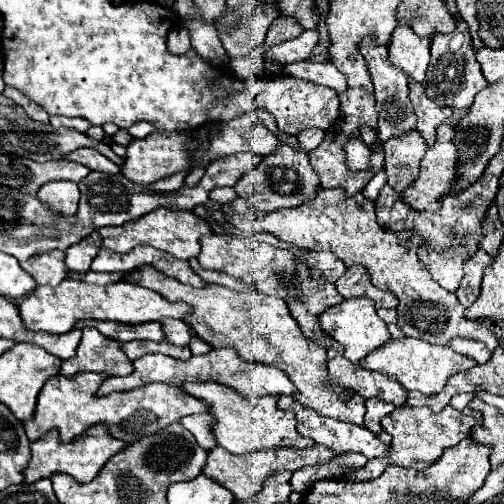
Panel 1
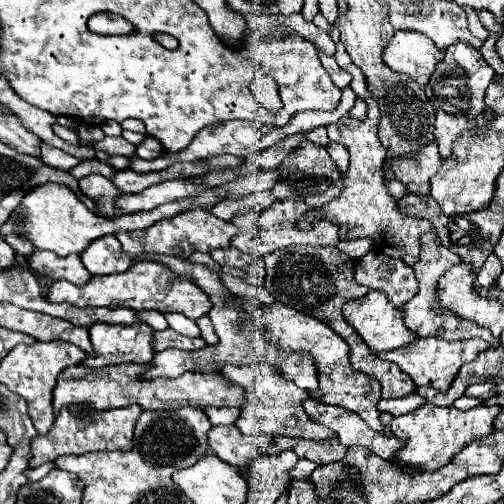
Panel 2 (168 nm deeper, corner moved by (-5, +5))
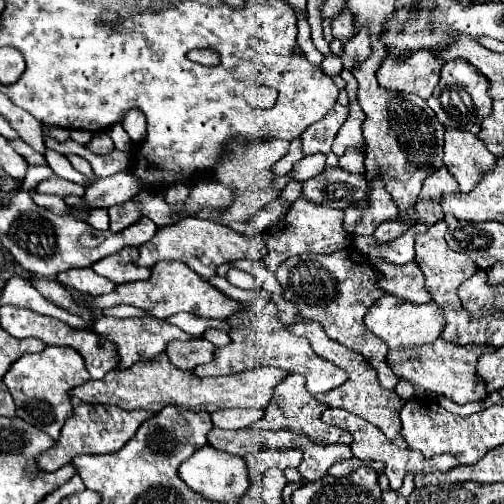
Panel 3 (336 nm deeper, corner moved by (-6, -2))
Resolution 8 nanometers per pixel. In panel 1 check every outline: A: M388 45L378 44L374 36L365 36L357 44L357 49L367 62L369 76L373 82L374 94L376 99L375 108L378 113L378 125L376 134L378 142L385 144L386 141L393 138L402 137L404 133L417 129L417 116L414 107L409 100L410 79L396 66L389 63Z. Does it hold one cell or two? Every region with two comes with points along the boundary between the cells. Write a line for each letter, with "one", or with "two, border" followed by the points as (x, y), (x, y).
A: one

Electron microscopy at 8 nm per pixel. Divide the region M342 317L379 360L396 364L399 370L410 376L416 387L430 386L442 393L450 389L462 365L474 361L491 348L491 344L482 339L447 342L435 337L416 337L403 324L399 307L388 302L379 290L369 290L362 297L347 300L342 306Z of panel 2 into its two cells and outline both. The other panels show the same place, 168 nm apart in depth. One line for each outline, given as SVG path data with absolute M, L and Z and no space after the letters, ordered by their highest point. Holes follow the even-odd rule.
M369 290L362 297L347 300L342 306L342 317L359 334L364 345L373 354L404 348L404 346L411 344L416 338L414 332L407 330L406 325L403 324L399 307L388 302L385 294L379 292L379 290Z
M416 337L404 348L380 352L378 359L396 364L399 370L410 376L416 387L430 386L439 392L447 392L458 374L460 367L477 359L481 353L491 348L491 344L482 339L447 342L435 337Z

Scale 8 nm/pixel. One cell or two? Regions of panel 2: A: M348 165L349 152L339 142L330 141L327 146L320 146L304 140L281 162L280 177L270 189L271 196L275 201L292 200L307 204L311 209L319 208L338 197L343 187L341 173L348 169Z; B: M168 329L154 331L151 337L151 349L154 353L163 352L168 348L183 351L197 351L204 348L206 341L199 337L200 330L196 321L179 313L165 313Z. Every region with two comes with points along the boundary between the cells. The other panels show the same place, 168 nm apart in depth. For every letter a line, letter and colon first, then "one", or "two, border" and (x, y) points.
A: two, border (325, 146), (325, 151), (340, 173)
B: two, border (168, 327), (184, 335), (198, 337)

